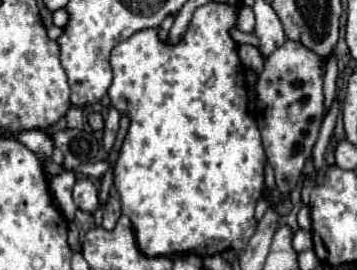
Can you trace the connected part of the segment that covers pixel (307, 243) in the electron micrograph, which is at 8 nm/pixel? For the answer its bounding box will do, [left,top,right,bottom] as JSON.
[293,230,313,252]

